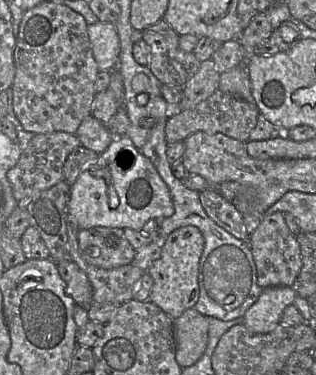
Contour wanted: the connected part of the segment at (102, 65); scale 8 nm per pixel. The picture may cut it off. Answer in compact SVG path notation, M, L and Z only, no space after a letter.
M96 22L87 26L93 57L99 71L117 68L120 54L120 39L115 24Z

